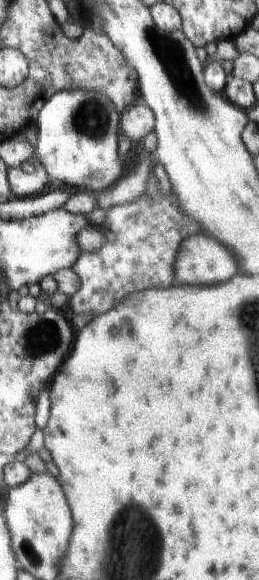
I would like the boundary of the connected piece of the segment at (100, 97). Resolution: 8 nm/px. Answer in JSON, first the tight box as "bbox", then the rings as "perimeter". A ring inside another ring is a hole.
{"bbox":[35,90,123,191],"perimeter":[[[97,90],[57,92],[43,105],[35,128],[35,163],[46,169],[52,181],[70,185],[71,190],[105,191],[123,173],[119,159],[119,115],[112,100]]]}

